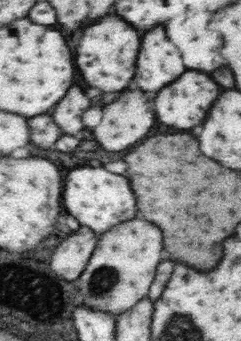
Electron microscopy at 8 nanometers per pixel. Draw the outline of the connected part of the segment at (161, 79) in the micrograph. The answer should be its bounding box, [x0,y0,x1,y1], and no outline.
[134,26,184,92]

